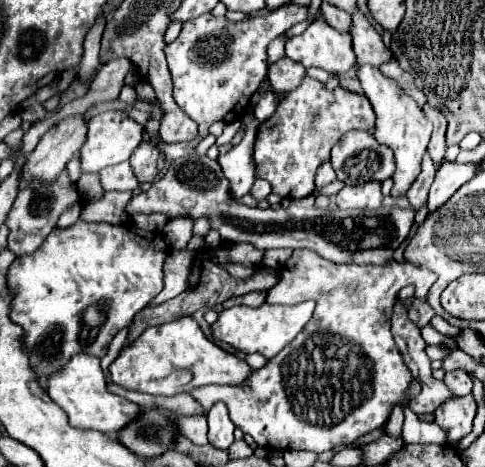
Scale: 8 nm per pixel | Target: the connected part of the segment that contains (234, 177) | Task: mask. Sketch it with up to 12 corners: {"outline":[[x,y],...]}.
{"outline":[[242,117],[242,141],[218,157],[234,199],[256,179],[252,149],[260,121]]}

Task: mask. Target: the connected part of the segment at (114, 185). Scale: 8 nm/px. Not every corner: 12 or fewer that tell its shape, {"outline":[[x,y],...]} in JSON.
{"outline":[[128,161],[102,169],[104,191],[134,191],[138,181]]}

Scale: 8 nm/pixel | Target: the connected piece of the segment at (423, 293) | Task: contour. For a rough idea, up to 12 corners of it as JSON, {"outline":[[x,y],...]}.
{"outline":[[296,249],[266,303],[316,301],[296,339],[222,401],[264,449],[328,451],[406,405],[390,333],[408,261]]}

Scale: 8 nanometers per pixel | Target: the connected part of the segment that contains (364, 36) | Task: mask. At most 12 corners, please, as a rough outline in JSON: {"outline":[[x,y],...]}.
{"outline":[[356,9],[350,35],[358,65],[392,59],[378,31]]}

